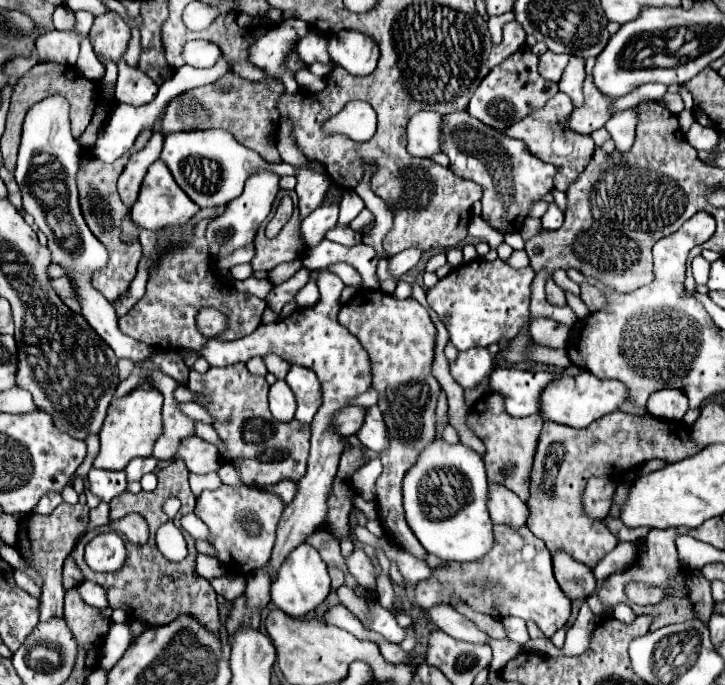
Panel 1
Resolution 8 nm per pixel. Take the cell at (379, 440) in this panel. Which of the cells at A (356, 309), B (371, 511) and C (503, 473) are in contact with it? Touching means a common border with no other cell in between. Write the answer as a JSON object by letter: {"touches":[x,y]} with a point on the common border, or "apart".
{"A":{"touches":[386,426]},"B":"apart","C":"apart"}

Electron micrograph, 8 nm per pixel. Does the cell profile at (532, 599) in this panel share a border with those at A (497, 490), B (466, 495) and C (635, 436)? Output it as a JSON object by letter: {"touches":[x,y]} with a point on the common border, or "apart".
{"A":{"touches":[510,527]},"B":{"touches":[483,556]},"C":{"touches":[539,539]}}

